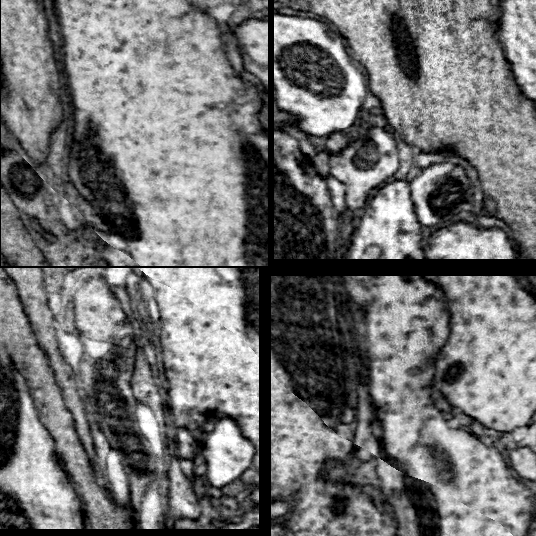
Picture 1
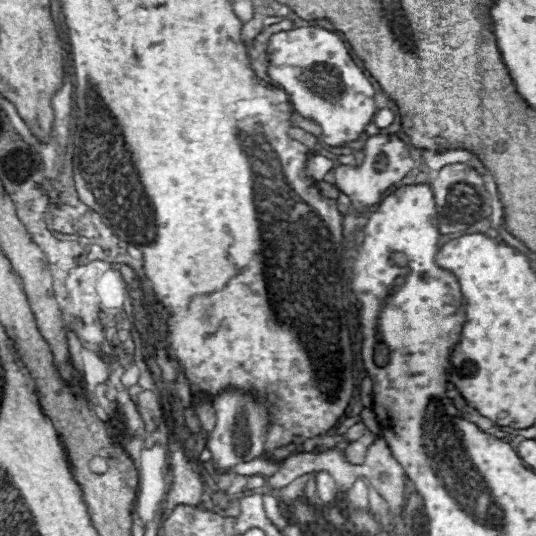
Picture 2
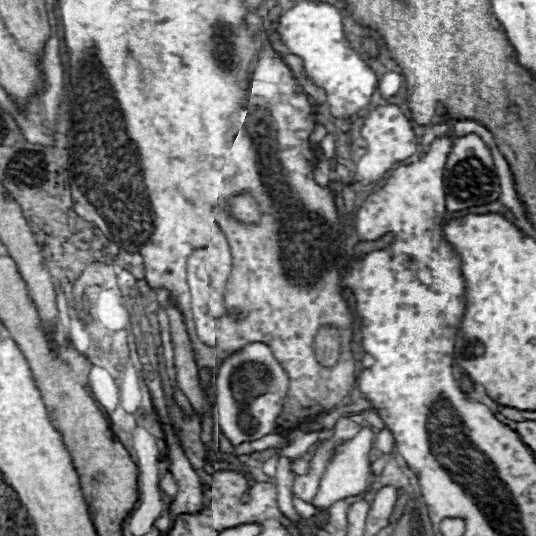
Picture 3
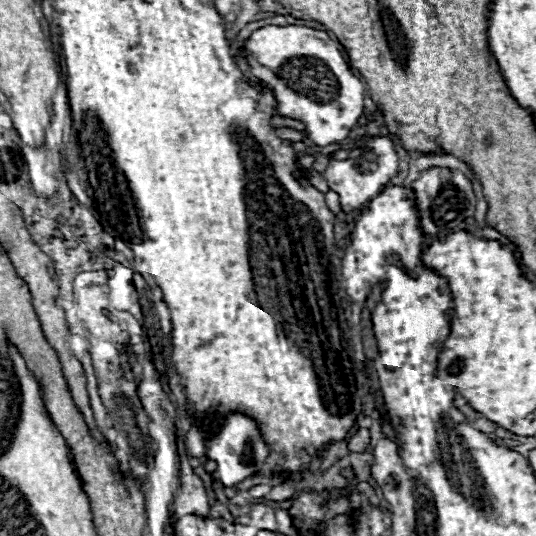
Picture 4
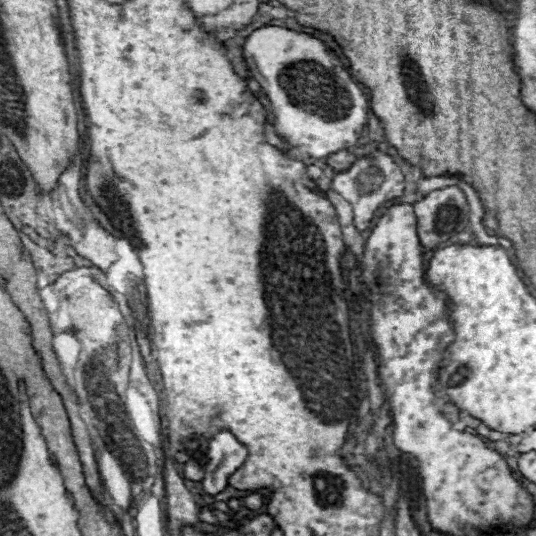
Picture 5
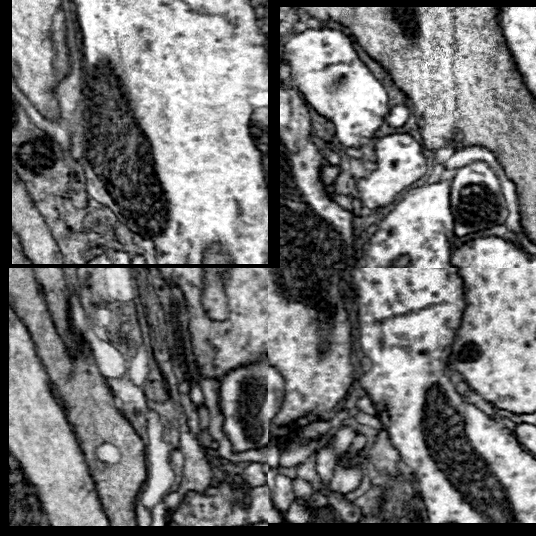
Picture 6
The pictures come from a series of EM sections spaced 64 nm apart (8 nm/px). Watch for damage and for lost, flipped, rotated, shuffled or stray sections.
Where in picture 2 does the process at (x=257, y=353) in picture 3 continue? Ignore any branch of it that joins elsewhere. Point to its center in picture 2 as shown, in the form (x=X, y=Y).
(x=239, y=437)

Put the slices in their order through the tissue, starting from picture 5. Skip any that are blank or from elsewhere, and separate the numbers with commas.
5, 1, 4, 2, 6, 3

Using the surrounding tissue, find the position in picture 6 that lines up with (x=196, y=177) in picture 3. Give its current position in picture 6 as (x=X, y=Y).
(x=209, y=159)

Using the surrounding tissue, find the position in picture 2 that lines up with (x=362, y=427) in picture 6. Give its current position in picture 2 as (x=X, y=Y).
(x=362, y=441)

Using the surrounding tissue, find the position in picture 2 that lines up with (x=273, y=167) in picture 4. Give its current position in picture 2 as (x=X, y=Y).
(x=283, y=172)

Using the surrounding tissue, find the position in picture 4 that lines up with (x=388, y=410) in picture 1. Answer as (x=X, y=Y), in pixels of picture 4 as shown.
(x=408, y=416)

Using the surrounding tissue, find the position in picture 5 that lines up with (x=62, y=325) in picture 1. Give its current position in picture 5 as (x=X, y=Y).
(x=60, y=324)

